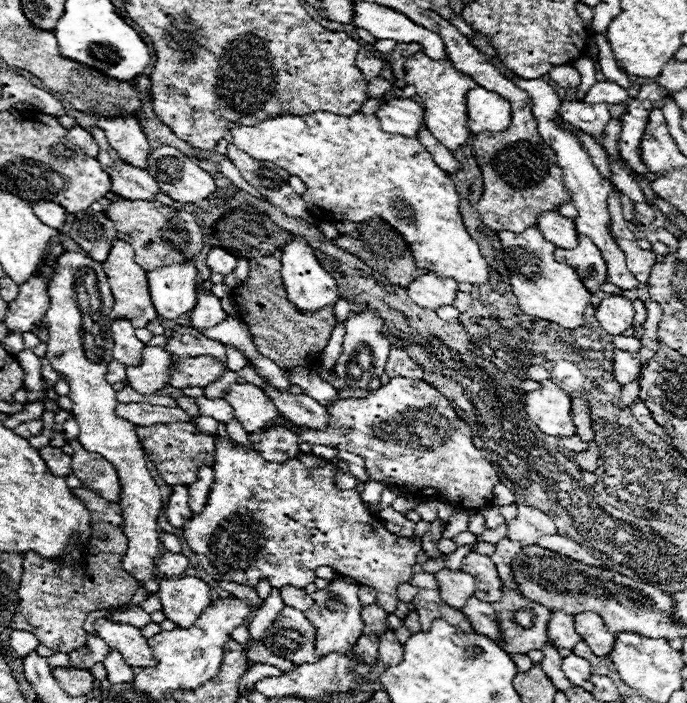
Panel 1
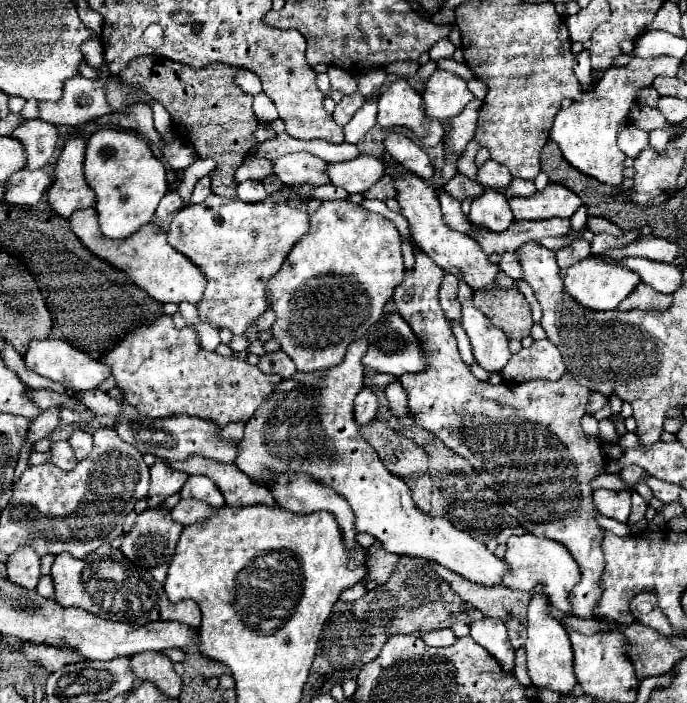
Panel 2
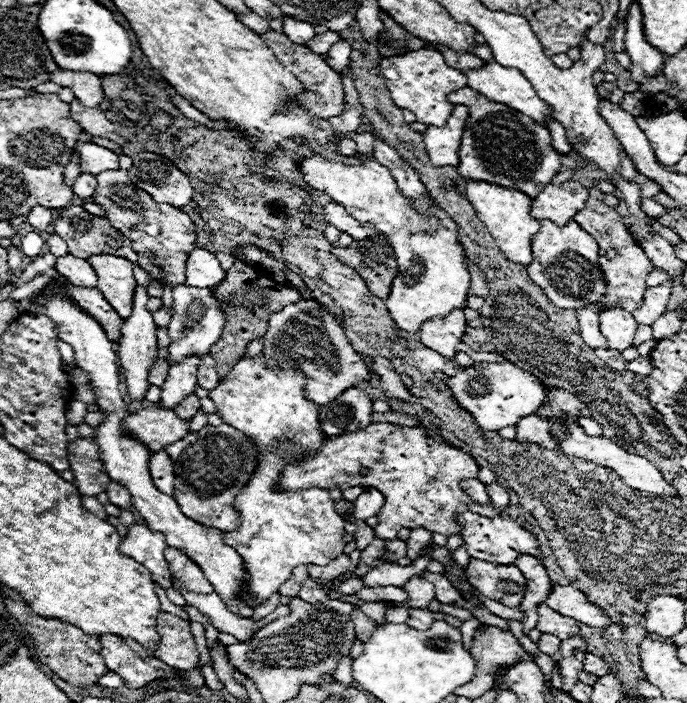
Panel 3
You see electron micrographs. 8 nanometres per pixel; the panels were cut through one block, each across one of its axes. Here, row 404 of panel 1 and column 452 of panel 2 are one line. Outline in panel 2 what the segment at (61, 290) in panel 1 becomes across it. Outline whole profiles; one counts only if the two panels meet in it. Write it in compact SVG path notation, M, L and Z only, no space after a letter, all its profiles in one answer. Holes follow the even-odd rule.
M436 70L426 82L422 100L426 116L444 122L454 114L460 114L464 106L474 100L474 94L468 90L466 80L460 76L446 70Z

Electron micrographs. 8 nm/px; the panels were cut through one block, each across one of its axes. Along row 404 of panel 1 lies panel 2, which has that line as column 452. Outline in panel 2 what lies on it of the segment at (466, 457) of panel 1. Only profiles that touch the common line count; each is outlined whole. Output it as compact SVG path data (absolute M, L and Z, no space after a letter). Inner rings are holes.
M414 248L414 256L416 256L414 268L404 274L404 280L394 290L394 306L396 312L414 330L416 338L420 340L422 354L426 356L428 362L422 372L402 374L398 378L398 382L406 390L408 410L414 416L416 426L436 434L446 448L466 458L468 464L480 474L484 484L496 490L506 512L512 518L516 518L520 526L524 526L534 536L558 540L570 550L570 554L576 558L582 570L582 580L570 592L572 616L596 618L592 614L592 608L598 604L598 598L602 596L602 588L598 580L604 570L604 554L600 548L604 530L594 520L590 482L604 472L606 454L602 444L596 440L588 440L580 426L580 418L586 414L586 402L590 390L578 386L578 382L570 372L564 374L564 378L560 378L558 382L534 380L534 382L510 384L504 380L502 384L492 386L488 382L478 380L470 372L470 368L462 362L460 352L456 348L456 338L452 334L452 326L450 322L446 322L438 302L438 290L442 284L444 270L438 268L434 260L430 260L420 248Z

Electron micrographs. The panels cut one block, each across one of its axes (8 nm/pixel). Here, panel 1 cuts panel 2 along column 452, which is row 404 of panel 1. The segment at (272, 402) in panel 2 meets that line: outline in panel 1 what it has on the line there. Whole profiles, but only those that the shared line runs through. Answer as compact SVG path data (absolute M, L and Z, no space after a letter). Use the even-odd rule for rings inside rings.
M542 380L542 388L526 394L528 418L548 436L574 436L572 398L552 380Z

